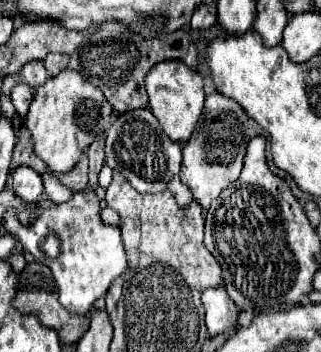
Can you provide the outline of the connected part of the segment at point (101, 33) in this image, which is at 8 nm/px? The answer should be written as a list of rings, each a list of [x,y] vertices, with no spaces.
[[[104,22],[70,56],[68,54],[50,54],[44,58],[44,66],[50,76],[58,76],[66,68],[80,72],[86,80],[96,84],[104,92],[106,100],[114,106],[114,110],[122,114],[122,112],[130,112],[130,110],[148,106],[144,76],[154,64],[158,64],[162,60],[178,60],[178,62],[184,62],[190,68],[194,68],[196,46],[190,40],[188,32],[176,30],[172,34],[158,36],[158,40],[148,40],[148,38],[132,32],[124,24]]]

